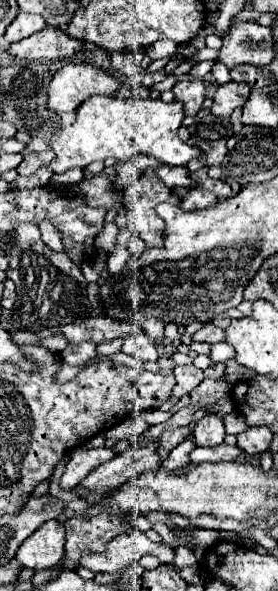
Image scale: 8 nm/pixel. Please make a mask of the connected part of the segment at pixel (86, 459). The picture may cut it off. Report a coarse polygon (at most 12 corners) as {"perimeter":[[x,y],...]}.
{"perimeter":[[77,448],[61,488],[73,490],[89,472],[115,456],[111,448]]}

